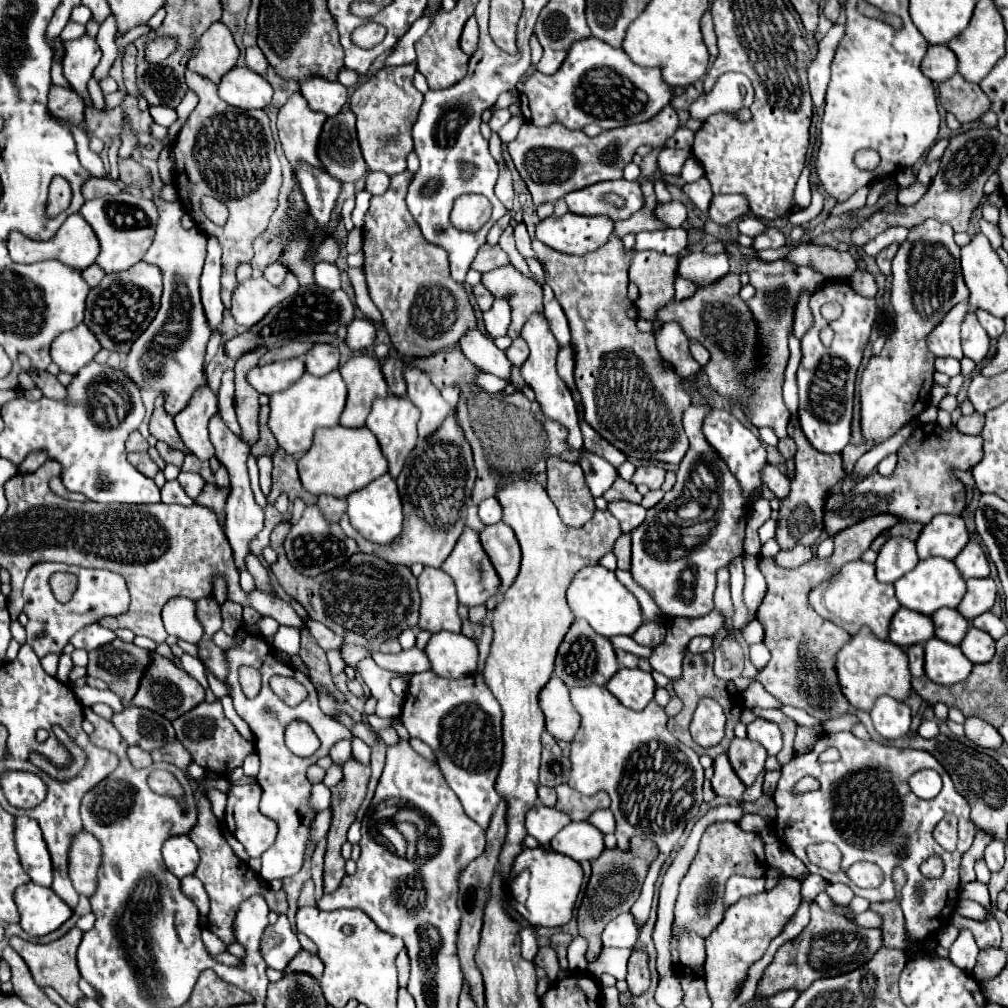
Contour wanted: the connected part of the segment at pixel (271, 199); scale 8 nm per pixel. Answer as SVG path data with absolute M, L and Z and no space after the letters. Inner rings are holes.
M185 71L189 89L199 95L199 105L187 117L179 131L175 151L175 179L179 201L193 217L195 225L207 235L215 235L223 249L223 275L221 275L221 299L229 309L233 289L237 289L235 269L241 263L253 259L253 239L267 227L269 217L277 207L277 195L281 187L281 163L275 153L275 141L269 127L269 115L261 109L245 111L227 105L217 95L217 85L193 71ZM213 195L229 209L229 219L223 227L211 223L201 211L201 197Z

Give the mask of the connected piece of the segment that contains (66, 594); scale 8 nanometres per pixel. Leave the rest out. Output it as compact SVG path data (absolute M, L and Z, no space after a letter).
M55 573L49 579L49 585L51 585L51 591L53 591L55 599L65 603L73 597L73 593L77 589L77 577L71 575L71 573Z

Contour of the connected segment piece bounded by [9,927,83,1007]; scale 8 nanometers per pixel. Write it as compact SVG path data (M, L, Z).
M73 927L69 933L65 933L61 939L57 941L51 941L47 945L37 945L37 943L29 943L29 941L23 941L19 937L11 937L9 939L9 945L25 959L25 963L29 965L31 969L31 975L35 979L37 985L41 987L53 987L69 1005L77 1005L77 1001L83 997L77 981L79 981L79 969L77 969L77 961L75 961L75 953L77 953L77 947L81 943L81 937L83 937L83 931L79 931L77 927Z

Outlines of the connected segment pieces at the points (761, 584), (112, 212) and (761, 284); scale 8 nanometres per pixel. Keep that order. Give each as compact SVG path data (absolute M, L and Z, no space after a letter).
M745 555L745 589L743 589L743 603L747 607L747 613L751 617L755 617L757 607L761 605L767 585L765 585L765 577L761 575L759 567L757 567L757 557Z
M131 193L107 195L101 199L87 201L81 209L81 215L93 227L93 231L101 243L101 253L97 257L97 265L101 269L105 269L107 273L125 271L143 259L149 245L153 243L153 233L155 233L155 225L157 225L157 217L159 217L153 199L143 197L143 195L131 195Z
M751 261L747 265L747 275L749 283L757 289L757 295L747 301L751 307L757 323L759 323L759 337L761 337L761 347L763 349L763 369L757 373L755 383L751 385L755 389L751 401L749 401L749 423L755 427L771 427L779 440L788 436L787 426L789 424L789 411L783 403L781 397L781 387L783 387L783 371L785 363L789 359L789 349L787 349L787 335L793 327L793 309L799 299L801 291L817 291L825 277L819 271L813 271L811 267L799 267L789 261L773 261L773 263L763 263L763 261Z

